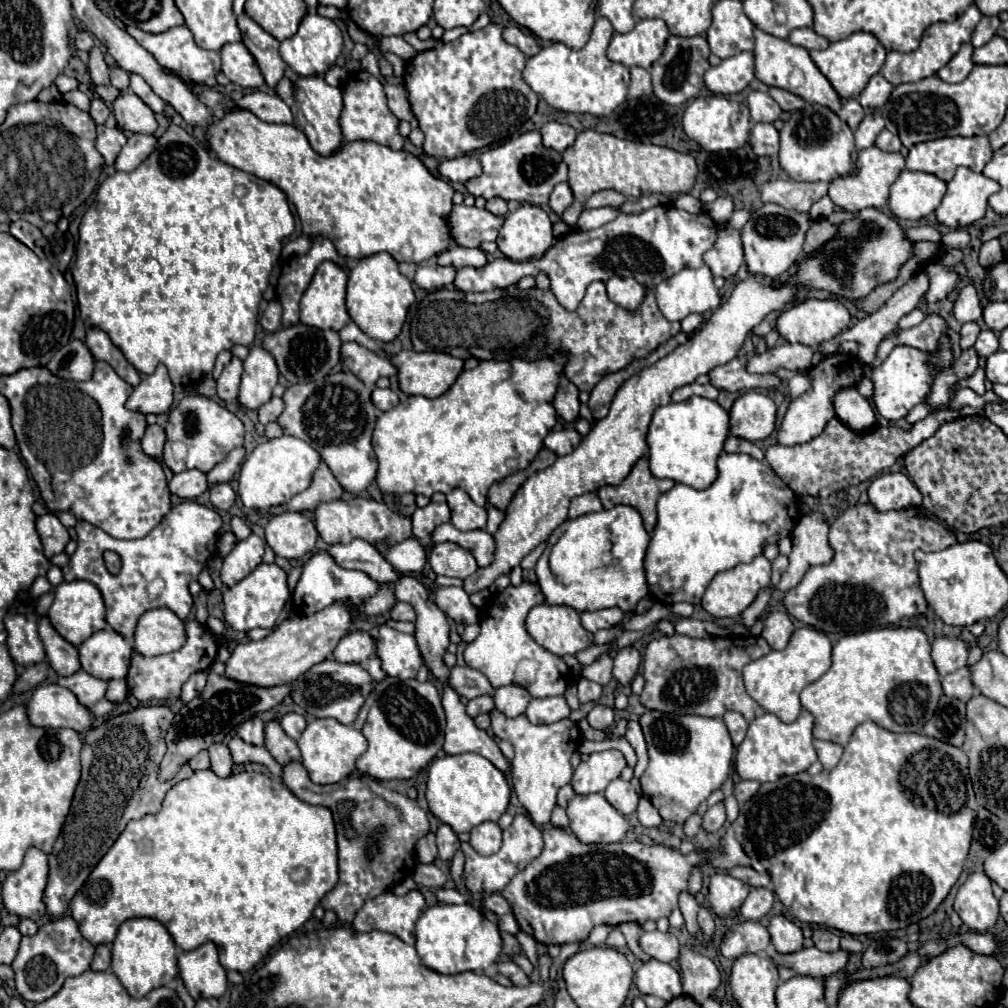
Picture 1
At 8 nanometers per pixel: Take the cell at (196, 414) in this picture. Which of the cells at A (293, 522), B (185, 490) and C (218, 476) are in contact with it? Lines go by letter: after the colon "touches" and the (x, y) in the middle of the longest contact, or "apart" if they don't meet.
A: apart
B: touches (192, 468)
C: touches (225, 457)

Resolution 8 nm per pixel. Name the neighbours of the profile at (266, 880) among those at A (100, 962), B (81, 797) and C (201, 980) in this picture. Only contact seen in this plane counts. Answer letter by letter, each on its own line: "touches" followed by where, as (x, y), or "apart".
A: touches (102, 943)
B: touches (121, 833)
C: touches (217, 952)

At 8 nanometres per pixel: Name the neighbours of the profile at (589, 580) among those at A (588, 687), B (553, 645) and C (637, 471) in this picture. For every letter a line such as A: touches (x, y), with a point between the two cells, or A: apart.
A: apart
B: touches (562, 605)
C: touches (635, 510)

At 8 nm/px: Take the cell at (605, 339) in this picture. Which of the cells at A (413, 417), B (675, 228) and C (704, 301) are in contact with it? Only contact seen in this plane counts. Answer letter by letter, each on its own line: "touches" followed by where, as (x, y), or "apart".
A: touches (565, 361)
B: touches (581, 299)
C: touches (661, 311)

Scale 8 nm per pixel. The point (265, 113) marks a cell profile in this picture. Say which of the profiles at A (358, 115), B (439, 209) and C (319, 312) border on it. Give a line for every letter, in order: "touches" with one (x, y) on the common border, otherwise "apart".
A: apart
B: touches (259, 117)
C: apart

